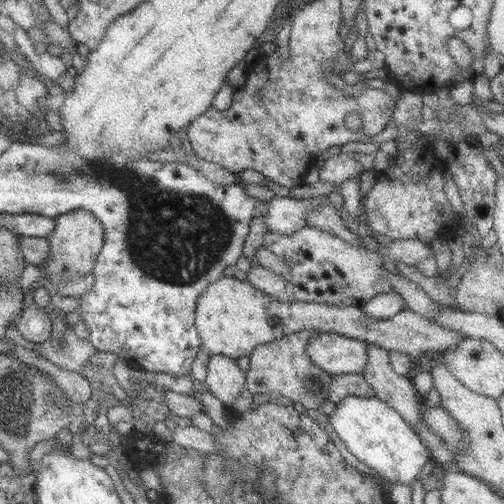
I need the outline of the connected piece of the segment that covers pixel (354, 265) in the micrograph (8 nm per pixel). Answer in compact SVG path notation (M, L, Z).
M308 225L291 235L268 230L265 237L263 246L291 264L290 282L293 284L296 301L339 305L342 304L342 298L351 298L352 304L360 307L362 303L369 304L377 294L395 291L380 274L384 269L383 263L386 258L394 262L404 262L410 266L415 266L430 256L435 259L430 241L384 240L378 252L372 252L366 248L352 247L333 234Z

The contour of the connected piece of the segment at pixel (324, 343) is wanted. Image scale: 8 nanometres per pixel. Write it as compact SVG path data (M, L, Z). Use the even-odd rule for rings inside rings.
M320 331L306 345L310 360L328 372L337 374L362 374L368 357L368 342L347 336Z

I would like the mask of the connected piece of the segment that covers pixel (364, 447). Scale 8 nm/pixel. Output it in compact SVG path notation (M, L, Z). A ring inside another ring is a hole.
M354 395L347 396L336 404L336 409L328 418L348 451L367 467L377 471L377 474L388 481L388 483L412 486L418 476L420 476L422 467L429 461L431 452L426 447L426 444L422 442L422 438L418 436L418 433L402 418L401 414L398 414L394 408L376 396L372 398Z

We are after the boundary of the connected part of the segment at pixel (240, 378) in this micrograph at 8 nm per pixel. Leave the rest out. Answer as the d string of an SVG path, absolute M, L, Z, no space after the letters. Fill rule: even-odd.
M211 354L204 384L227 409L238 400L246 381L247 374L237 365L235 359Z

